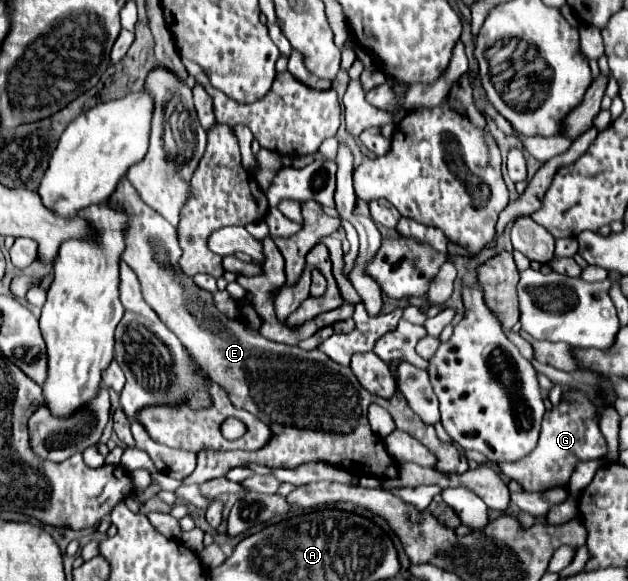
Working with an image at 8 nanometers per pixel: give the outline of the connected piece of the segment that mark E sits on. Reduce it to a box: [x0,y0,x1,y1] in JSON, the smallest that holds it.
[115,178,467,484]

